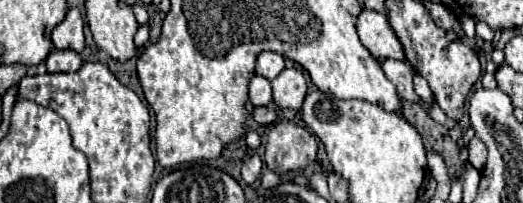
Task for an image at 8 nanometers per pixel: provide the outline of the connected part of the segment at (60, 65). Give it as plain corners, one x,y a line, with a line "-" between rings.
54,49
46,57
46,67
48,67
48,73
78,71
82,67
82,59
80,59
80,53
72,51
72,49
64,49
64,51

